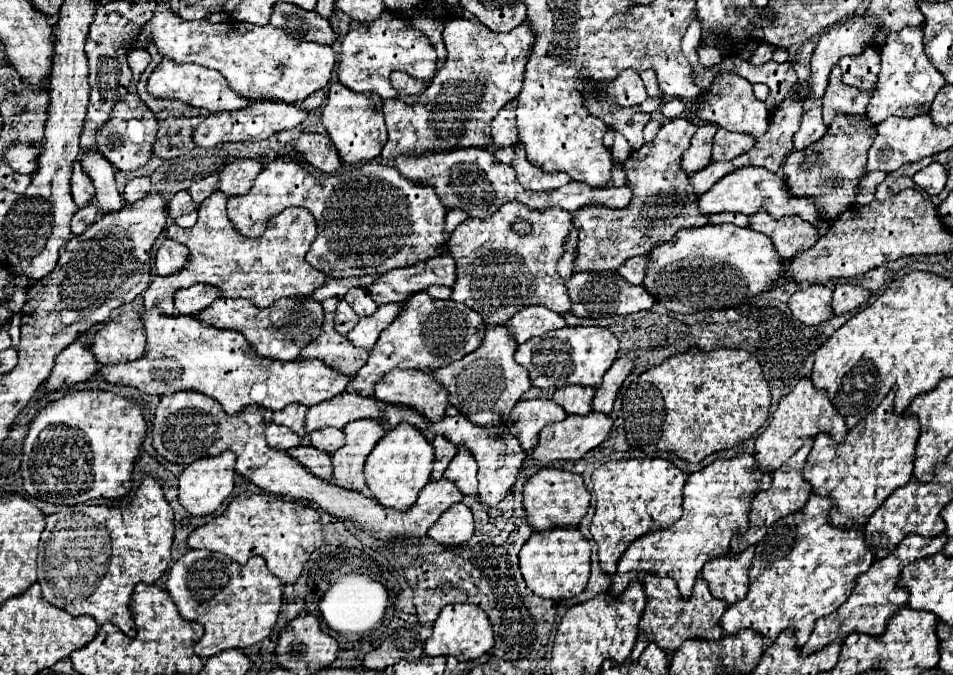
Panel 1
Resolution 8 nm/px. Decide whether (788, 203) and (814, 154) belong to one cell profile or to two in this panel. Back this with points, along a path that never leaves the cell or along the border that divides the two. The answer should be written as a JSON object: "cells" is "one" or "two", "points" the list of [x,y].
{"cells":"two","points":[[783,176],[786,179],[790,192],[794,196],[814,198],[820,214],[832,222]]}

